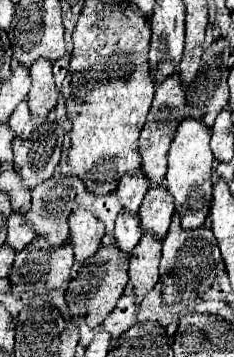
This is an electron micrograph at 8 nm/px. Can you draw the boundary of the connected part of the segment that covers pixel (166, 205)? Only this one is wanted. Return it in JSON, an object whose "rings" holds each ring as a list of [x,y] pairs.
{"rings":[[[154,186],[146,192],[140,204],[140,220],[144,232],[154,232],[160,240],[166,236],[174,214],[174,198],[166,194],[166,186]]]}

